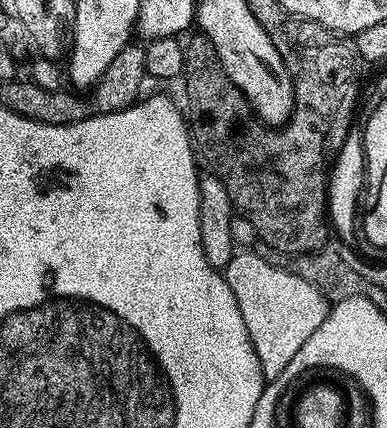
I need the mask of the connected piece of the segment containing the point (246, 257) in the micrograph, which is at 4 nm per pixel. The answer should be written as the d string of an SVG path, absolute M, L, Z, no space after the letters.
M233 252L230 263L222 270L234 299L238 299L238 311L246 323L250 343L260 360L265 378L274 379L286 371L290 359L298 355L302 343L322 327L330 308L325 290L300 276L291 268L271 265L256 253Z

